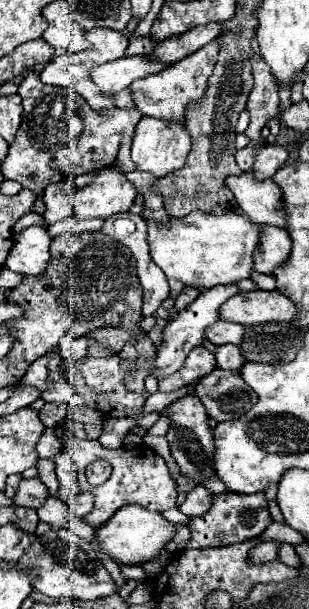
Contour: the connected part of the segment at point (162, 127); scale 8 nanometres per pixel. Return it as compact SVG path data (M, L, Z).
M144 116L136 126L136 136L132 140L132 162L136 170L144 170L156 178L168 176L176 170L180 170L186 164L190 152L190 136L184 130L184 124L180 122L164 122L156 118Z

